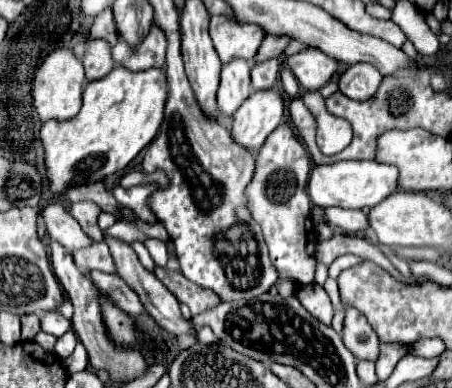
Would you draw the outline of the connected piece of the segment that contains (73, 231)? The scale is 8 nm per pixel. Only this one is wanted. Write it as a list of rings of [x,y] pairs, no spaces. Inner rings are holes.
[[[57,201],[43,207],[41,219],[47,227],[47,233],[55,241],[61,241],[61,245],[65,245],[69,251],[81,249],[91,243],[91,239],[83,233],[81,225],[73,219],[73,215],[65,209],[65,205],[61,205]]]

